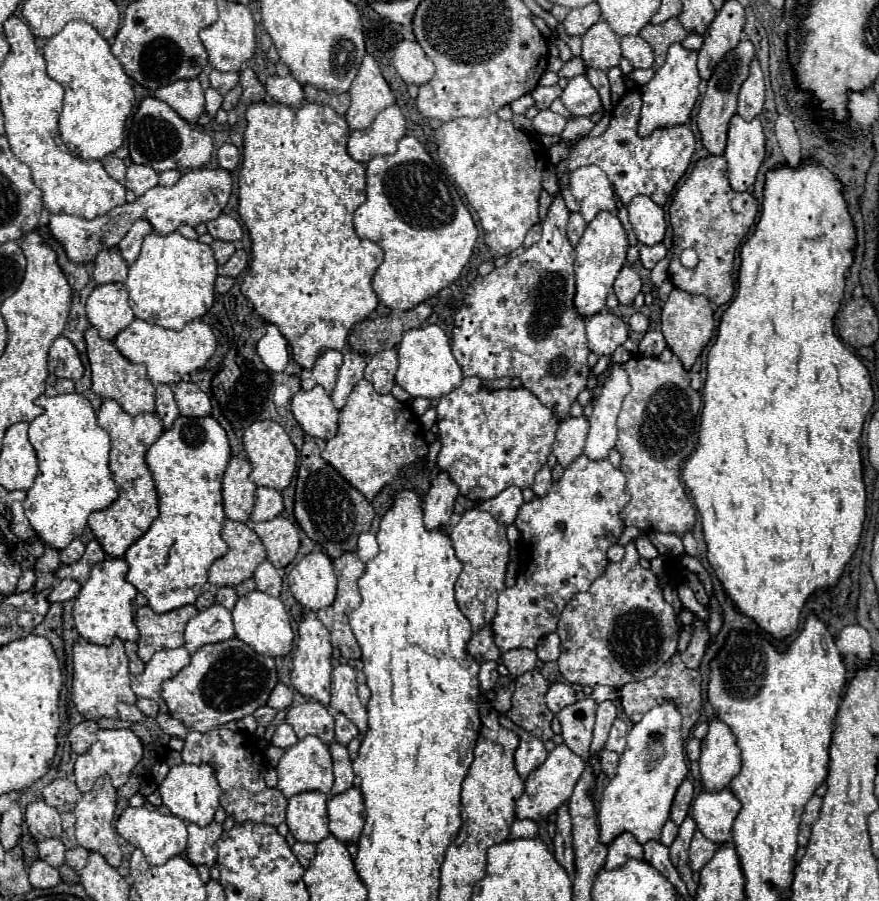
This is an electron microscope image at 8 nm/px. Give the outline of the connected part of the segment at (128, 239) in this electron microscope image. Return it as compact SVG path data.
M139 219L139 221L133 223L133 227L129 229L129 233L127 233L127 235L123 237L123 241L119 243L119 253L121 253L121 257L123 257L129 265L139 257L139 253L141 253L141 243L143 243L145 235L149 235L151 231L153 231L151 225L149 225L147 221Z

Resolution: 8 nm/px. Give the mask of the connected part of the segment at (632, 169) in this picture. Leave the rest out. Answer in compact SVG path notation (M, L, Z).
M639 87L627 89L625 95L615 105L605 133L599 137L587 135L579 139L575 145L571 145L567 159L569 171L575 171L577 167L583 165L597 165L609 177L615 195L621 199L623 205L629 205L629 201L635 195L647 195L657 205L665 205L675 183L683 177L683 173L691 163L691 155L695 151L695 135L687 125L675 125L675 127L659 127L651 135L639 137L637 125L639 125L641 105L643 101Z

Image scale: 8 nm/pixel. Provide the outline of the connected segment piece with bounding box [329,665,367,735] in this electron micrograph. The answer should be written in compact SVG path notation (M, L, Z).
M337 665L331 675L331 703L333 709L347 715L359 729L361 735L367 733L367 707L361 705L357 697L355 669L349 665Z

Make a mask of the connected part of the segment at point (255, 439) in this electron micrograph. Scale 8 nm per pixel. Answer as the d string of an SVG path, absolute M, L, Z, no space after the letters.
M257 421L257 423L249 425L243 433L243 445L245 445L247 459L253 465L253 471L251 471L249 477L255 485L271 487L271 489L277 489L277 491L283 491L285 487L289 487L289 483L293 479L293 473L297 469L297 449L295 449L289 435L279 423Z

